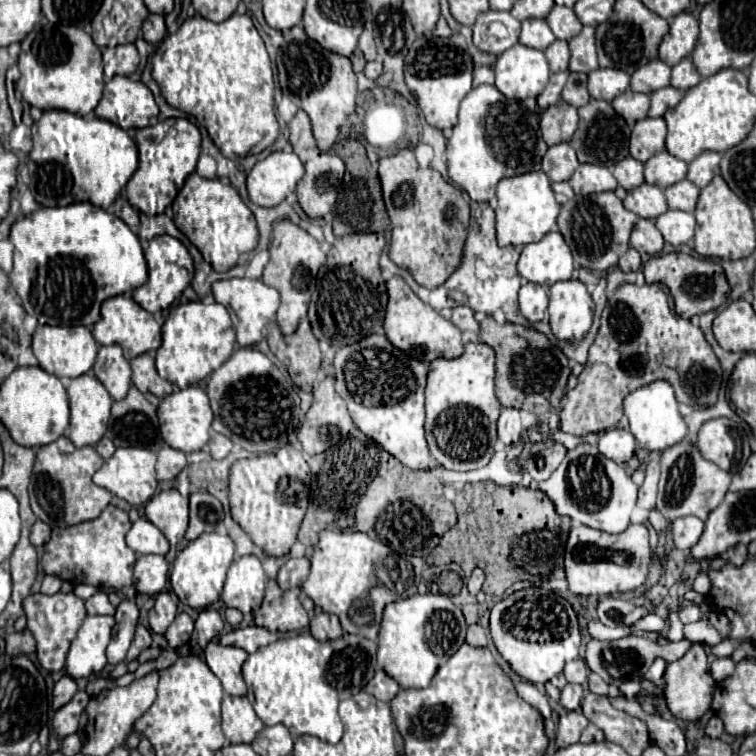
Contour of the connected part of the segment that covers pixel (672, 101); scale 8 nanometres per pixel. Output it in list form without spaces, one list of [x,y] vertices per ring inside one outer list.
[[[673,86],[655,90],[655,92],[651,94],[649,116],[663,116],[669,108],[677,106],[677,102],[681,102],[681,98],[683,98],[683,92],[677,90],[677,88],[673,88]]]

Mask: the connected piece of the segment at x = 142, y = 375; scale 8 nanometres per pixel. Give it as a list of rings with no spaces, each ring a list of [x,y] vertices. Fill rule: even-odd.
[[[141,354],[131,360],[133,368],[133,384],[143,392],[143,394],[153,394],[157,398],[163,398],[173,392],[173,384],[163,380],[157,370],[155,370],[155,358],[153,354]]]

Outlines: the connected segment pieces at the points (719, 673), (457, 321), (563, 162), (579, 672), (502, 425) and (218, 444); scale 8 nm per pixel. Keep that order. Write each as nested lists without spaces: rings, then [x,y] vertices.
[[[719,660],[721,664],[711,664],[711,674],[713,674],[713,678],[719,682],[719,680],[723,680],[723,678],[727,678],[727,676],[731,676],[733,674],[733,668],[735,668],[735,664],[731,664],[731,660]]]
[[[457,306],[453,308],[451,322],[461,330],[461,332],[479,332],[479,324],[473,316],[473,310],[469,306]]]
[[[555,144],[547,150],[543,158],[543,172],[549,176],[551,182],[563,182],[573,176],[579,162],[575,150],[569,144]]]
[[[577,658],[577,660],[565,664],[563,674],[565,674],[567,682],[573,682],[573,684],[585,684],[585,682],[587,682],[589,668],[585,666],[585,660],[583,660],[583,658]]]
[[[503,408],[499,422],[497,422],[499,440],[503,444],[517,444],[521,440],[523,424],[521,424],[521,412],[517,408]]]
[[[211,430],[211,440],[209,440],[209,452],[215,460],[225,458],[233,448],[233,442],[229,438],[225,438],[223,434],[217,434],[215,430]]]

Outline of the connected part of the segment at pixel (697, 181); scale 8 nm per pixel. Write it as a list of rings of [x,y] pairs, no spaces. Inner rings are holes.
[[[703,152],[703,154],[699,154],[693,162],[689,162],[687,178],[697,188],[705,188],[713,180],[713,176],[719,174],[719,160],[721,160],[719,152]]]

